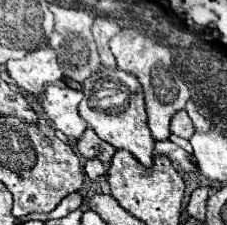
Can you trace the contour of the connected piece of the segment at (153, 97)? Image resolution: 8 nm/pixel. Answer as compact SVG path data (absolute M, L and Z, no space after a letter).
M125 28L121 30L113 40L111 40L111 52L117 58L117 66L125 72L131 72L137 76L137 80L143 86L143 94L145 94L145 108L147 108L147 116L149 116L149 130L151 136L155 140L167 140L171 136L169 132L169 122L173 118L175 112L183 110L187 100L189 100L189 88L183 84L183 80L179 78L179 74L173 70L173 62L171 62L171 52L153 42L151 38L139 34L133 28Z

